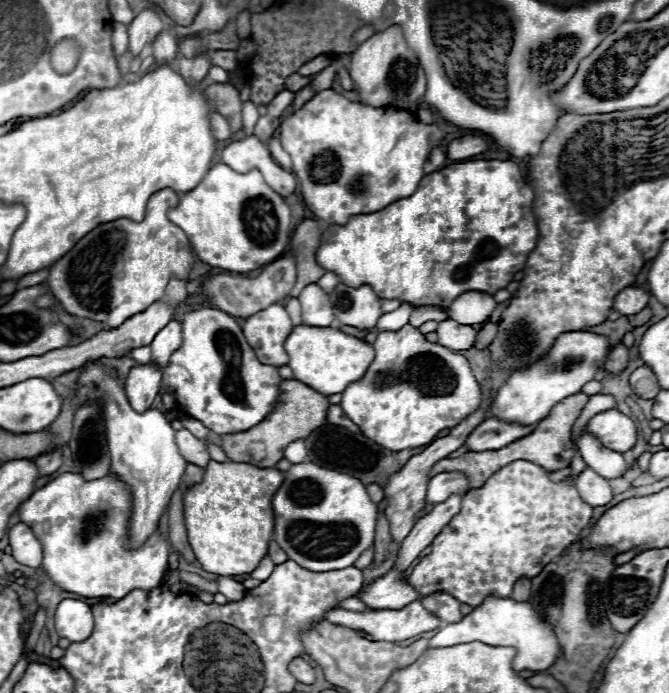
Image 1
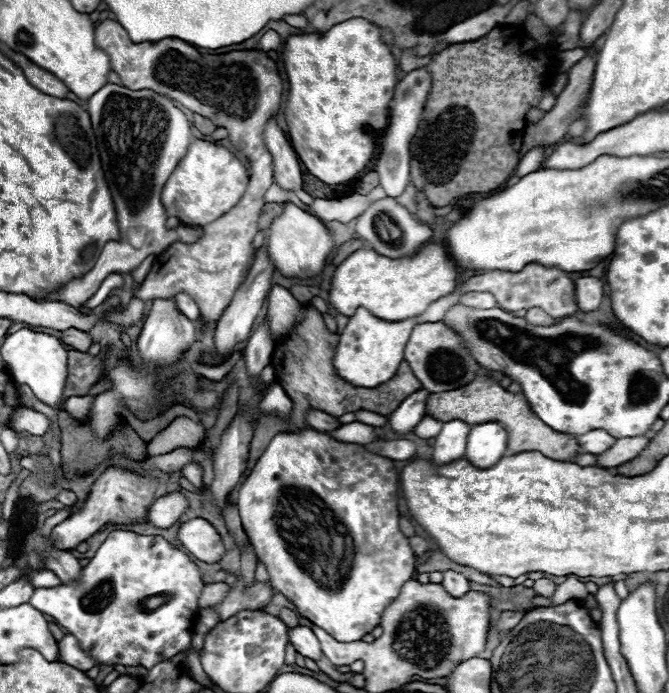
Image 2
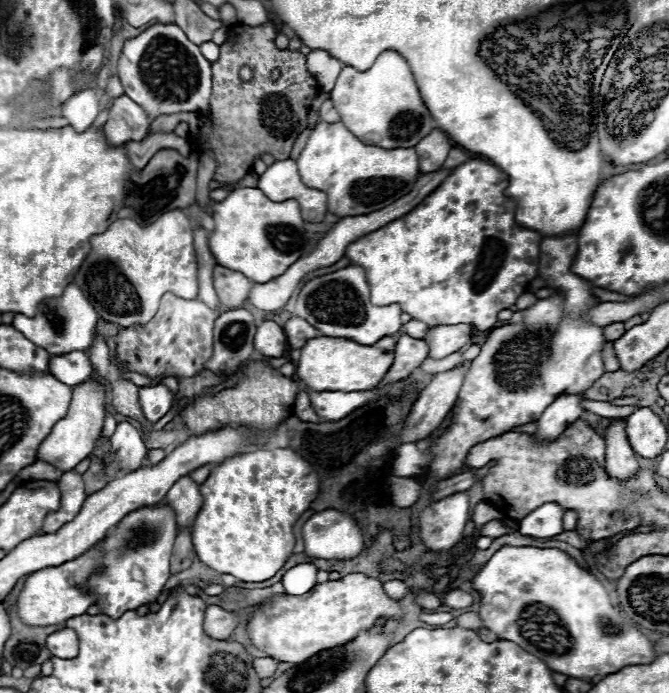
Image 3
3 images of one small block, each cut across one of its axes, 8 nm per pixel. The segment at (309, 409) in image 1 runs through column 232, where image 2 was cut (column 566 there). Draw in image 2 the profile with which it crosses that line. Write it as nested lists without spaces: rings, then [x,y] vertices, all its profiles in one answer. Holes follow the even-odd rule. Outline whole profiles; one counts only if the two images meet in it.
[[[480,368],[480,372],[476,372],[476,380],[472,380],[472,384],[466,384],[464,388],[458,388],[452,392],[430,394],[428,404],[426,404],[426,414],[432,414],[440,422],[464,420],[470,426],[484,424],[484,422],[500,422],[504,426],[504,430],[508,432],[508,452],[510,454],[538,450],[548,458],[566,462],[566,460],[576,458],[582,452],[576,436],[548,428],[532,412],[532,408],[530,408],[530,404],[522,392],[520,394],[508,392],[506,388],[500,386],[498,380],[494,380],[490,376],[490,370],[486,370],[486,368]]]

